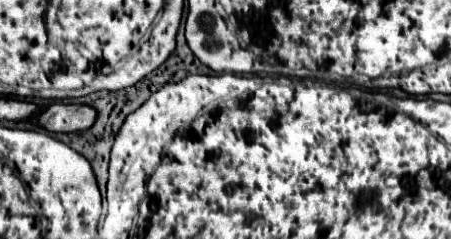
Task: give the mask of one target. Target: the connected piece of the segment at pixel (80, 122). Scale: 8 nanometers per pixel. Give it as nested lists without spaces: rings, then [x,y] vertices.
[[[53,104],[35,120],[49,132],[79,132],[95,124],[97,110],[87,104]]]

